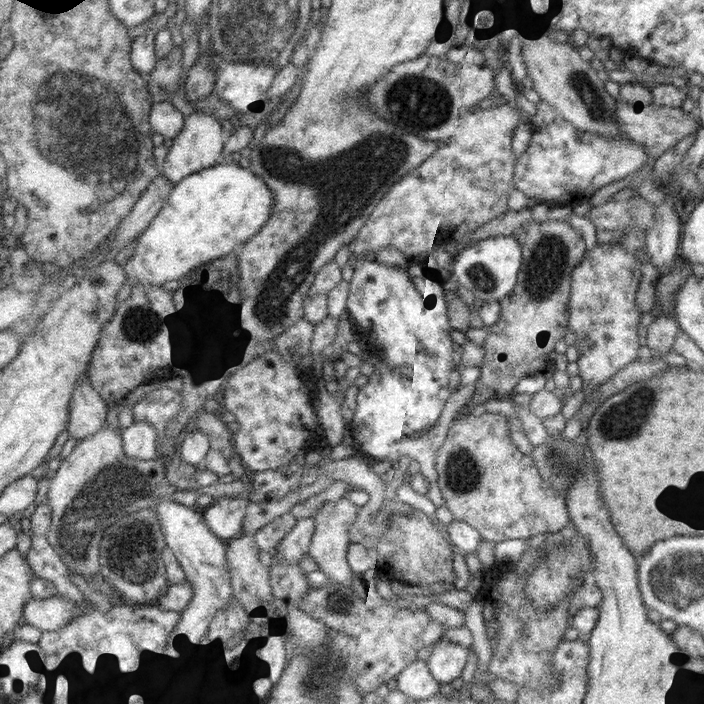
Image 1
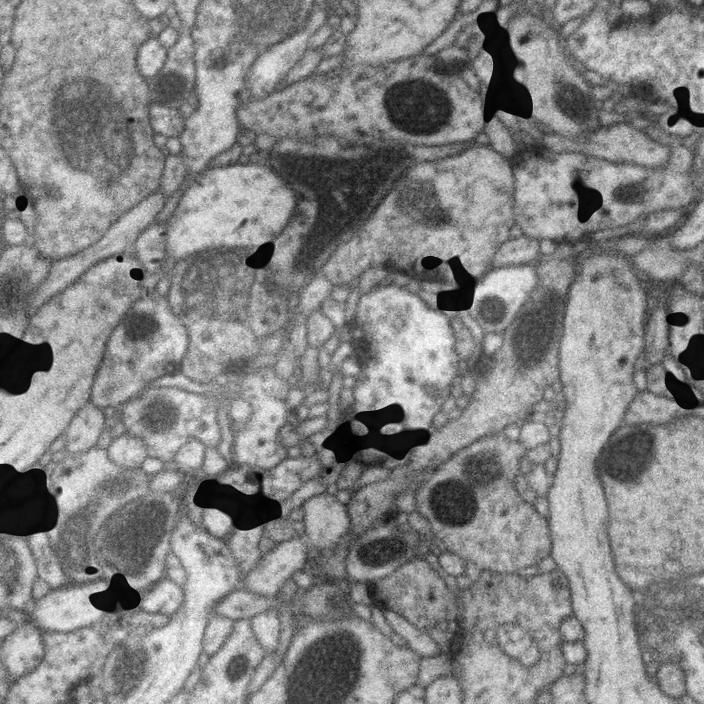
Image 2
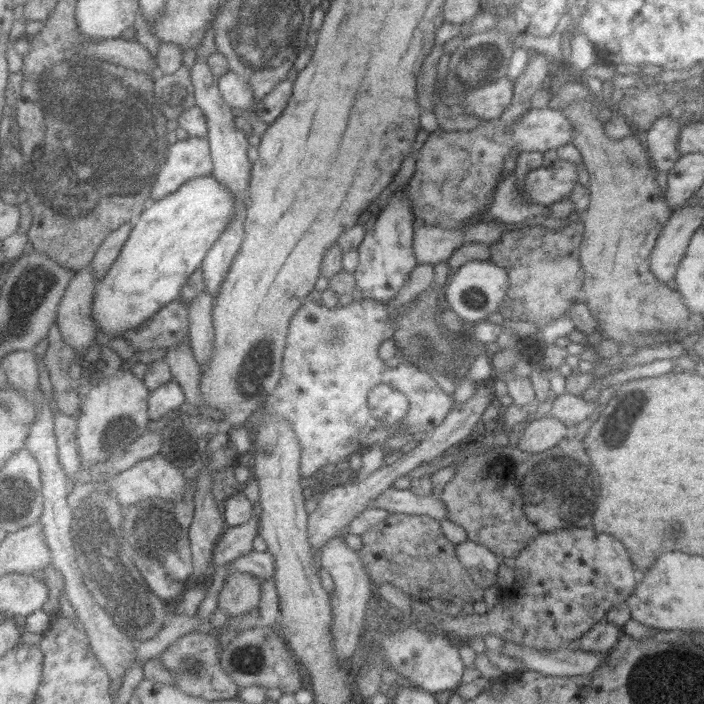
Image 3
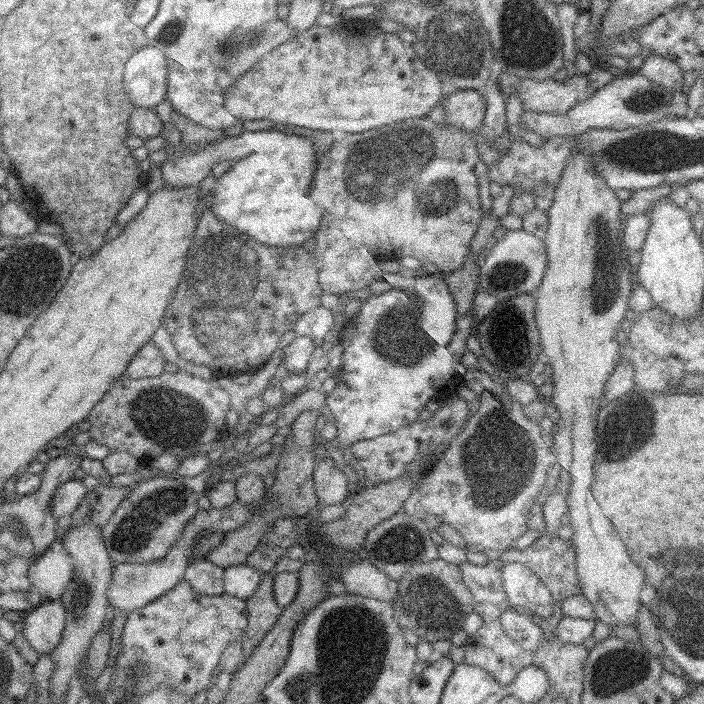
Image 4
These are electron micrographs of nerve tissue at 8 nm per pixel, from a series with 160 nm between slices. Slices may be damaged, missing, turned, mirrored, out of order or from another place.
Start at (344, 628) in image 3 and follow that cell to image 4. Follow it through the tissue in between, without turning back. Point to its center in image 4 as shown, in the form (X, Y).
(332, 487)

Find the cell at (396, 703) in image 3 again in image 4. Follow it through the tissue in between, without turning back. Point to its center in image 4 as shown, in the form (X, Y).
(426, 688)

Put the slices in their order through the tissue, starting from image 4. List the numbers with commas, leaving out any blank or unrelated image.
4, 2, 1, 3

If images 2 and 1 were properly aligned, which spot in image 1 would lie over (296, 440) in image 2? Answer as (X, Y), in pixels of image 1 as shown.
(293, 438)

